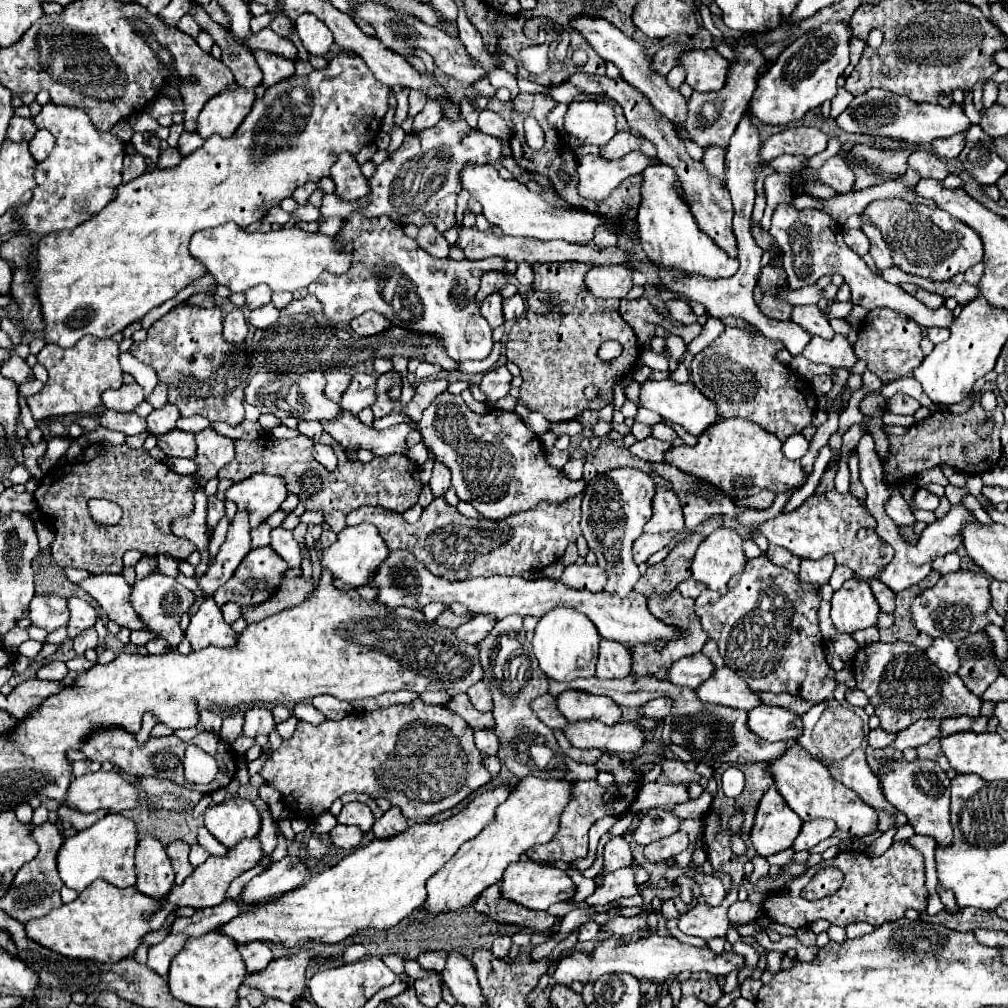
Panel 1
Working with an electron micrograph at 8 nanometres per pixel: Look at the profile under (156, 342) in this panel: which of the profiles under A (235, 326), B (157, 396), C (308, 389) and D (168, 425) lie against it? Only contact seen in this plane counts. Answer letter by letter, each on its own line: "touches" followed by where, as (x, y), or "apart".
A: touches (225, 338)
B: touches (167, 389)
C: touches (244, 387)
D: touches (176, 406)

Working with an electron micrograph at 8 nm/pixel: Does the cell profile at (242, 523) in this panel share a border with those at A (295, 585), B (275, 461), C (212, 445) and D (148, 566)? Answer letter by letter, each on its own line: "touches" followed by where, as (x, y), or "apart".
A: apart
B: apart
C: apart
D: apart

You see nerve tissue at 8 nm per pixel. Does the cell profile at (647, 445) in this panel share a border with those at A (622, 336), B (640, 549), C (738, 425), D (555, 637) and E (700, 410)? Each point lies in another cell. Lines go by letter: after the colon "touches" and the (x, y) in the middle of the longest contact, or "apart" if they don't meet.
A: apart
B: apart
C: touches (666, 454)
D: apart
E: apart

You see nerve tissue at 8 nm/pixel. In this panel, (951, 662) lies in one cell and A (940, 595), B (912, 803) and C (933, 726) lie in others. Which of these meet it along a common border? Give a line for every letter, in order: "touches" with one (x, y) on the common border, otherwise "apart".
A: touches (948, 638)
B: apart
C: apart

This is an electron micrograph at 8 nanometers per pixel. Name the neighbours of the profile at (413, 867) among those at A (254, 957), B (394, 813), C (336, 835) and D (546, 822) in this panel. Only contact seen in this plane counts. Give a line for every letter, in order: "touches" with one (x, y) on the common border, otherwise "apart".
A: touches (254, 941)
B: touches (394, 835)
C: touches (355, 848)
D: touches (464, 843)

